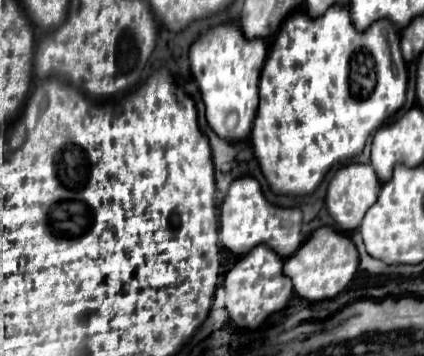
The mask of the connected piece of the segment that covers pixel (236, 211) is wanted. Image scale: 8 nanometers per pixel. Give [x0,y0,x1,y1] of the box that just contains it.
[219,176,301,258]

